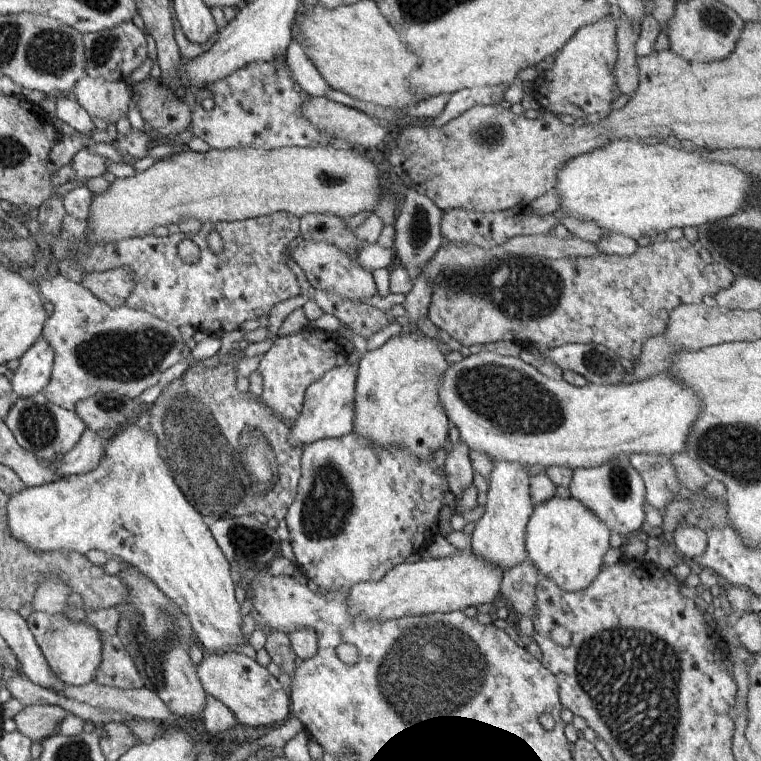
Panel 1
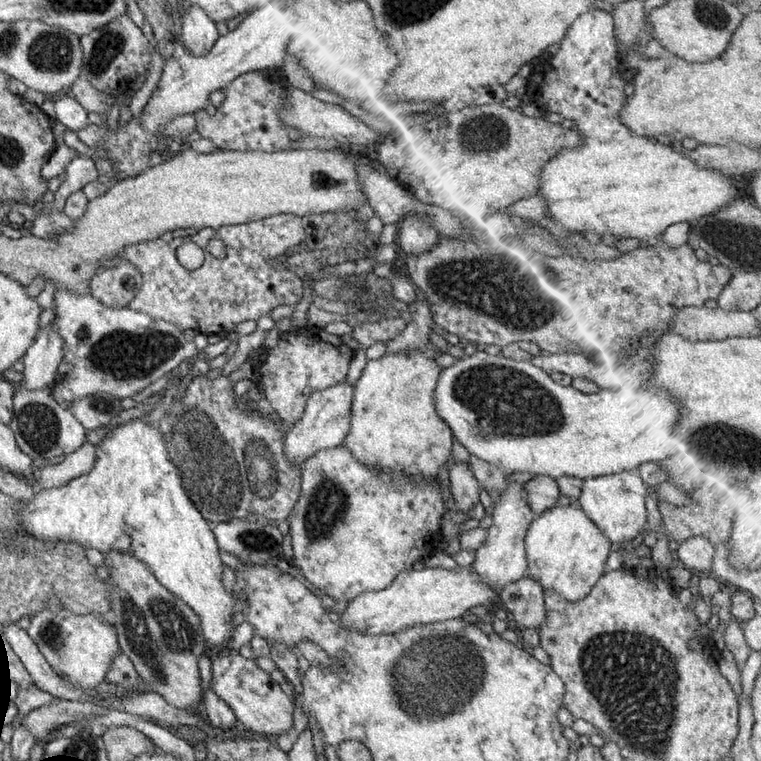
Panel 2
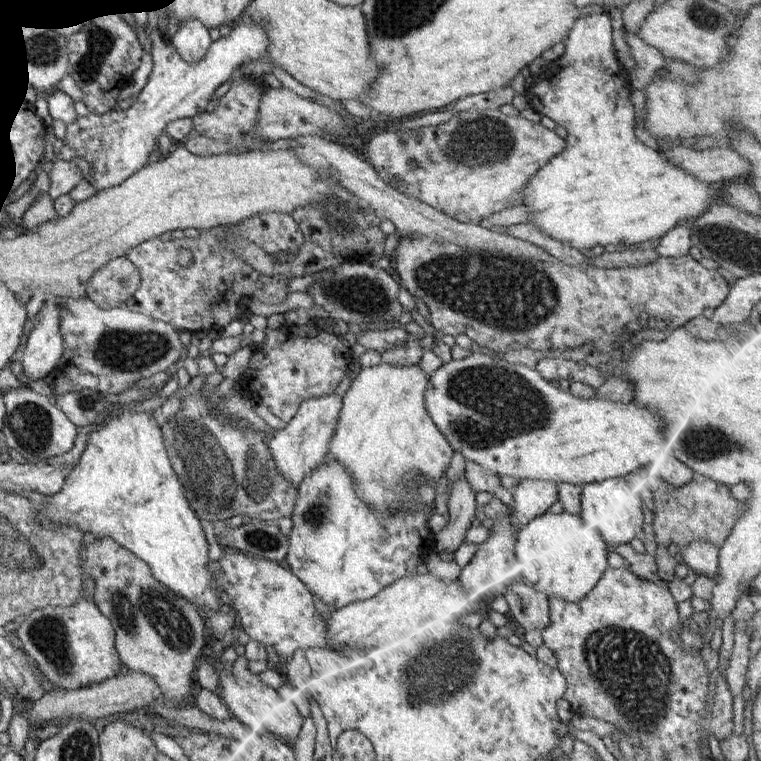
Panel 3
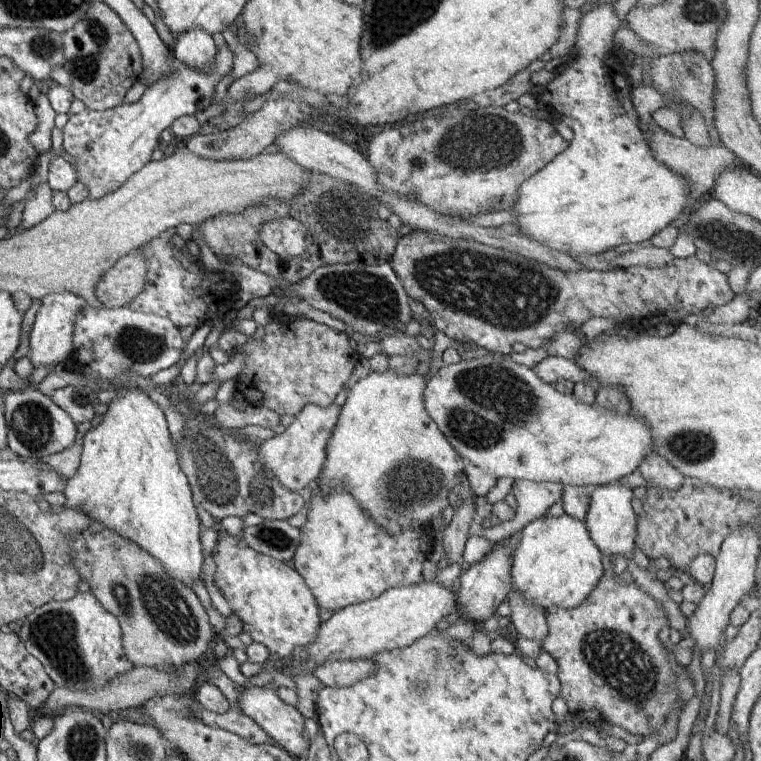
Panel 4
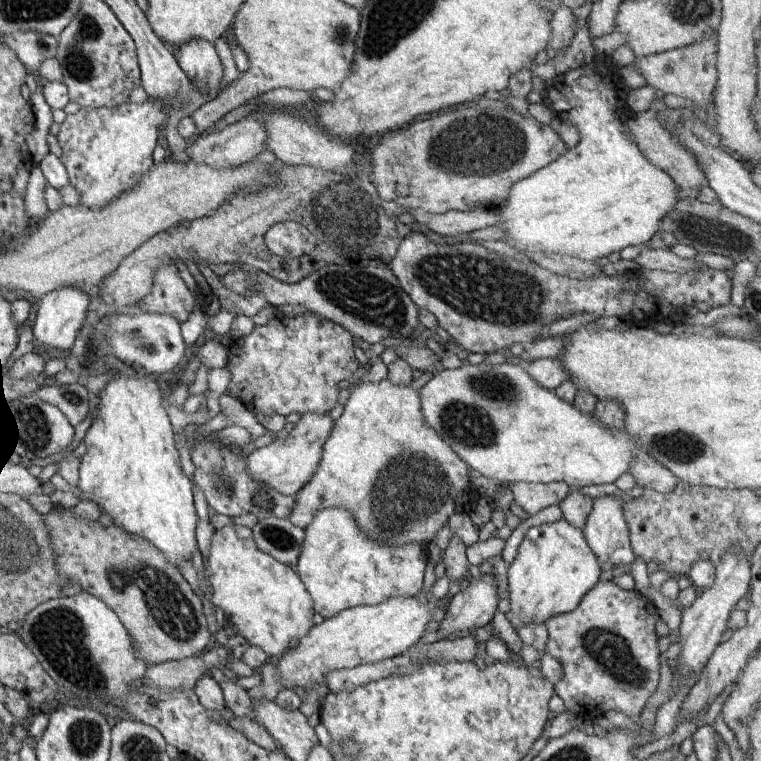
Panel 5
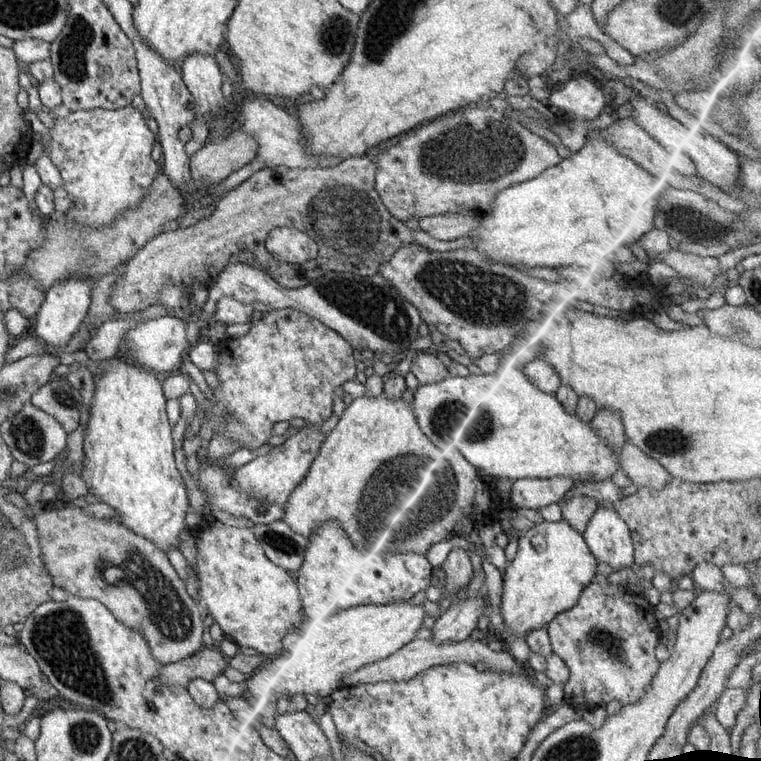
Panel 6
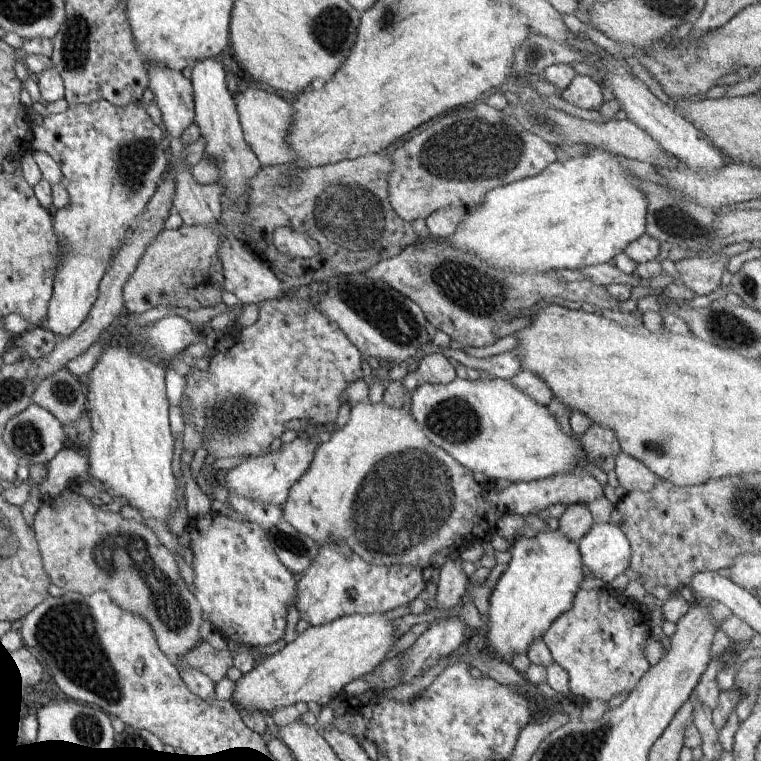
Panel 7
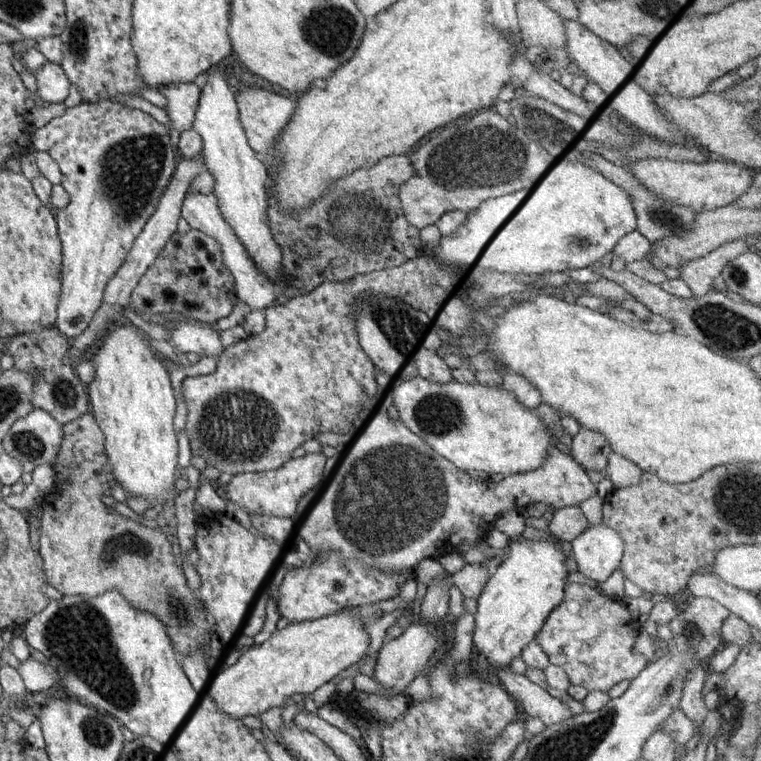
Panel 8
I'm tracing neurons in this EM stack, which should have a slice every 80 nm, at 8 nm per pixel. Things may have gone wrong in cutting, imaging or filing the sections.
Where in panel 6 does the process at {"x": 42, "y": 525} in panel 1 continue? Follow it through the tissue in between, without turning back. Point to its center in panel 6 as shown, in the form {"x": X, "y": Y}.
{"x": 129, "y": 458}

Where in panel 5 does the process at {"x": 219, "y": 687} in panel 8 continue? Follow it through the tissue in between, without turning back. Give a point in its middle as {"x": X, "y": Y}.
{"x": 367, "y": 634}

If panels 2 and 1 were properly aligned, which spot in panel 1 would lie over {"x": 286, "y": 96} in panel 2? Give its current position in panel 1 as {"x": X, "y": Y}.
{"x": 283, "y": 93}

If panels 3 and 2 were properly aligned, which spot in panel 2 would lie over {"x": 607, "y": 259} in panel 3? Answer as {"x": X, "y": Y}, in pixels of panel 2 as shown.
{"x": 607, "y": 254}

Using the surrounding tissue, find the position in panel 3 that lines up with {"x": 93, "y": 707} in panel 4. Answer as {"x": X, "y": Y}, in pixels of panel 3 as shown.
{"x": 90, "y": 709}

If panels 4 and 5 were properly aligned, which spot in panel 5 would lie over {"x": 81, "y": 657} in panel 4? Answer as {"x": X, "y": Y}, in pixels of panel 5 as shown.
{"x": 81, "y": 657}

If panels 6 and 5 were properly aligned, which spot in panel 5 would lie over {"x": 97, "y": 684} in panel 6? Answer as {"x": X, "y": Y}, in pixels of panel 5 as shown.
{"x": 100, "y": 680}

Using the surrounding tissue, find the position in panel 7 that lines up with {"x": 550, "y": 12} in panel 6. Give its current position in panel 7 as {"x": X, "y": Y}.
{"x": 553, "y": 8}

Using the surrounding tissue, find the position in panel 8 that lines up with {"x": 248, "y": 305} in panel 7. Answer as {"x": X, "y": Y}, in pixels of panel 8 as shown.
{"x": 257, "y": 311}

